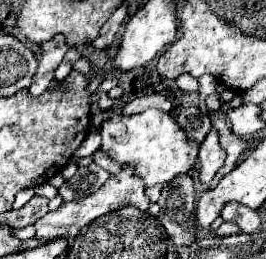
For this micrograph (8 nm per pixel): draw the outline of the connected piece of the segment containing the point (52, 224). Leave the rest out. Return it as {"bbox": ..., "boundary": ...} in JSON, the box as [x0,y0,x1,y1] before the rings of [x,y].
{"bbox":[35,165,149,239],"boundary":[[[127,165],[123,167],[117,175],[109,177],[109,181],[99,189],[95,191],[93,195],[85,197],[85,199],[79,199],[79,201],[69,201],[69,203],[63,203],[57,211],[49,211],[45,217],[41,217],[37,223],[35,223],[35,237],[37,239],[57,239],[57,237],[65,237],[65,239],[75,239],[79,235],[79,229],[85,227],[87,223],[95,221],[97,217],[109,213],[109,211],[115,211],[115,209],[121,209],[125,205],[133,205],[141,211],[145,211],[149,207],[149,199],[147,195],[143,193],[145,191],[145,183],[139,175],[135,175],[135,165]]]}

